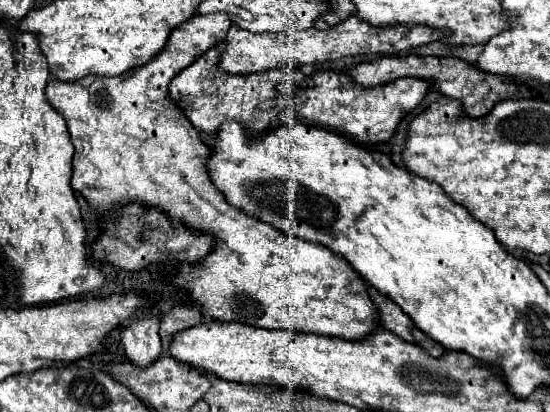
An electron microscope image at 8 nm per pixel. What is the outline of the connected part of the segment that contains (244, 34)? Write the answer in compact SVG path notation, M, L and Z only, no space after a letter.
M355 16L331 26L327 30L307 28L301 32L267 32L267 34L253 34L237 24L231 24L227 38L223 42L223 54L217 62L217 68L229 74L253 74L261 70L271 70L281 66L283 62L297 62L297 64L321 64L325 60L337 60L343 56L355 54L391 54L401 52L407 48L423 46L425 44L445 40L447 30L435 30L429 26L387 26L387 32L377 32L377 28L367 28L367 24L359 24Z

